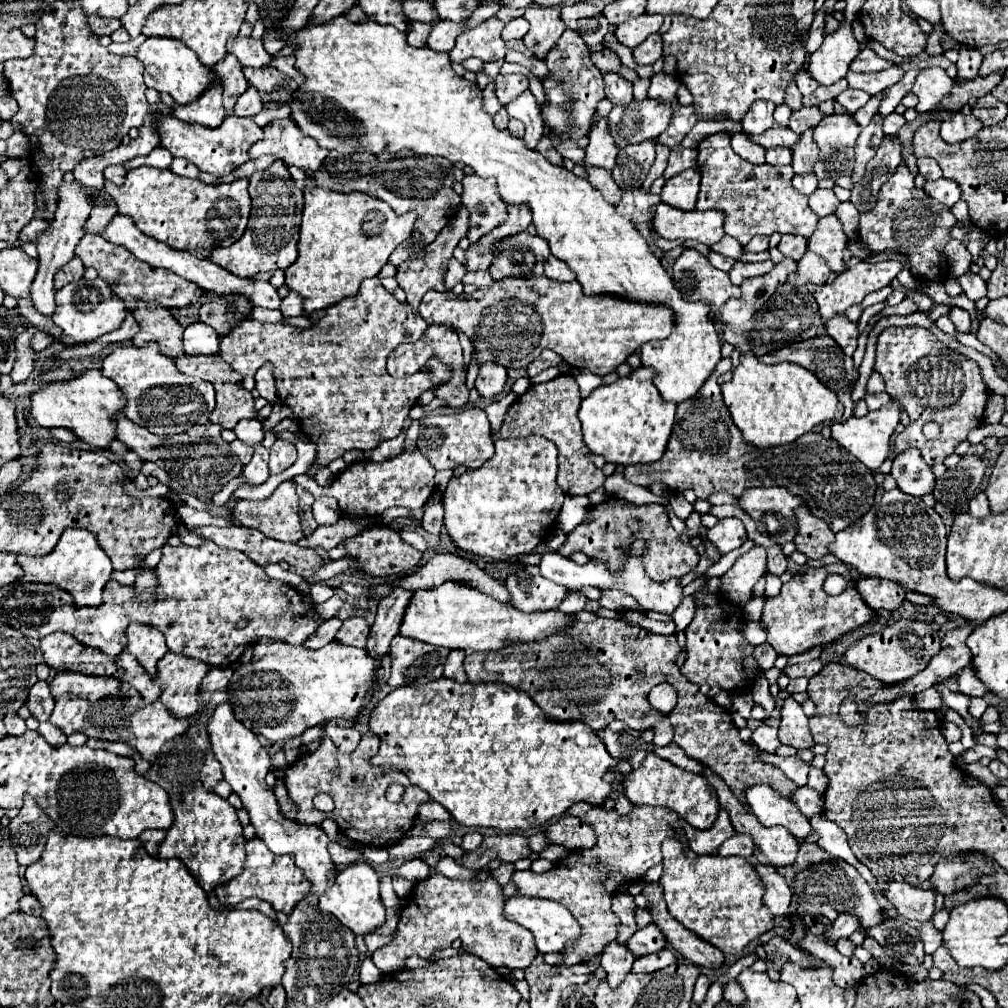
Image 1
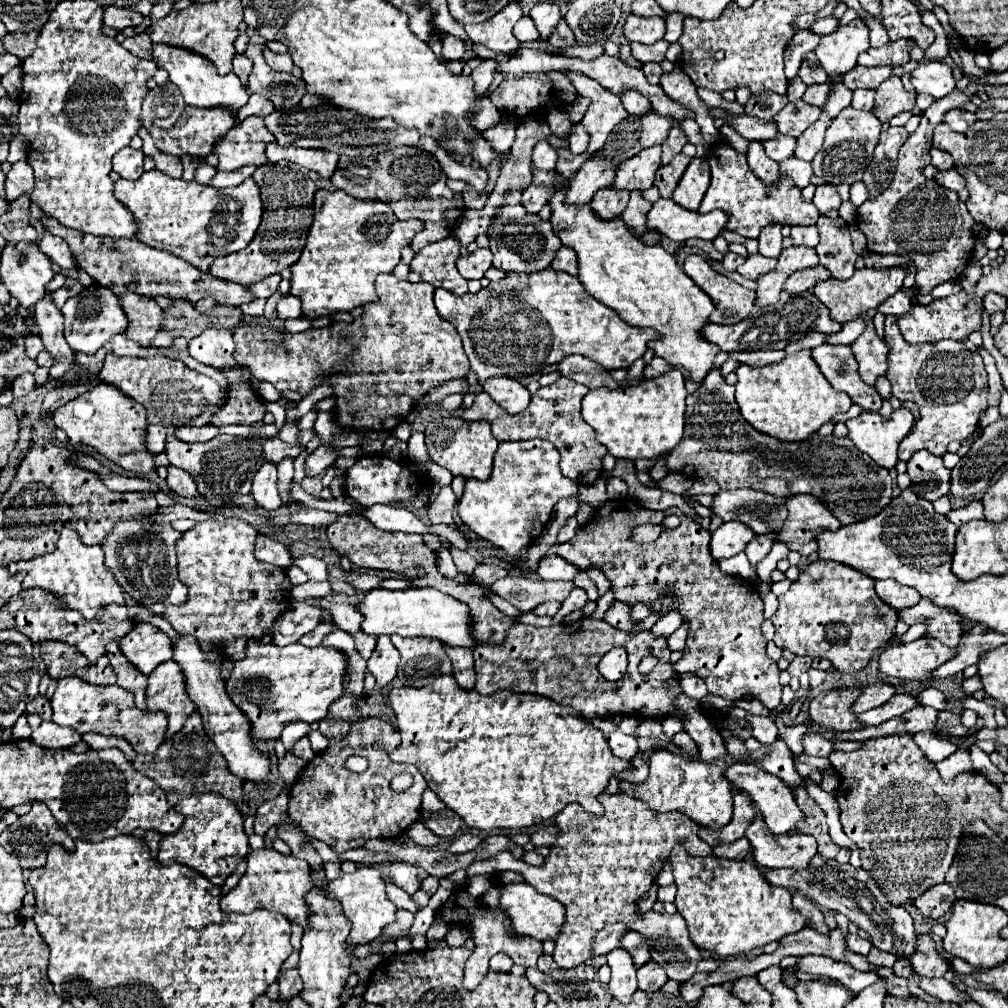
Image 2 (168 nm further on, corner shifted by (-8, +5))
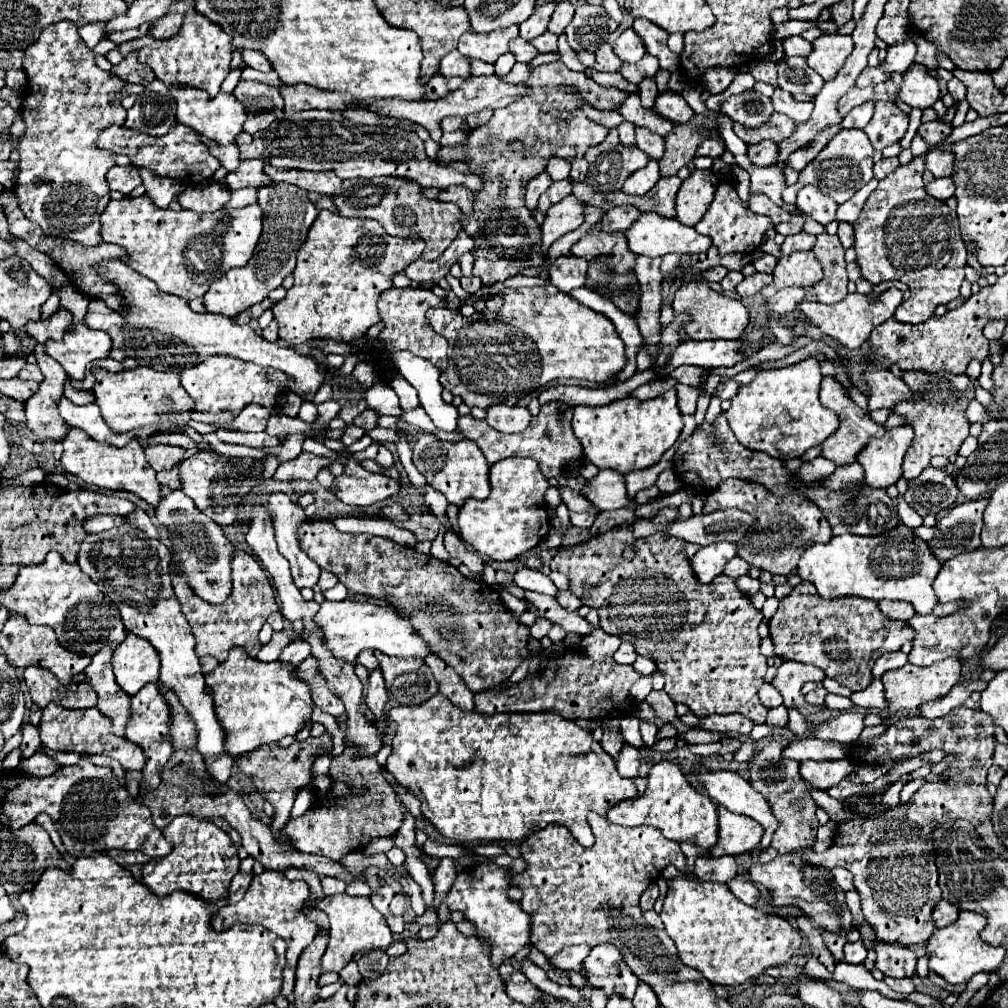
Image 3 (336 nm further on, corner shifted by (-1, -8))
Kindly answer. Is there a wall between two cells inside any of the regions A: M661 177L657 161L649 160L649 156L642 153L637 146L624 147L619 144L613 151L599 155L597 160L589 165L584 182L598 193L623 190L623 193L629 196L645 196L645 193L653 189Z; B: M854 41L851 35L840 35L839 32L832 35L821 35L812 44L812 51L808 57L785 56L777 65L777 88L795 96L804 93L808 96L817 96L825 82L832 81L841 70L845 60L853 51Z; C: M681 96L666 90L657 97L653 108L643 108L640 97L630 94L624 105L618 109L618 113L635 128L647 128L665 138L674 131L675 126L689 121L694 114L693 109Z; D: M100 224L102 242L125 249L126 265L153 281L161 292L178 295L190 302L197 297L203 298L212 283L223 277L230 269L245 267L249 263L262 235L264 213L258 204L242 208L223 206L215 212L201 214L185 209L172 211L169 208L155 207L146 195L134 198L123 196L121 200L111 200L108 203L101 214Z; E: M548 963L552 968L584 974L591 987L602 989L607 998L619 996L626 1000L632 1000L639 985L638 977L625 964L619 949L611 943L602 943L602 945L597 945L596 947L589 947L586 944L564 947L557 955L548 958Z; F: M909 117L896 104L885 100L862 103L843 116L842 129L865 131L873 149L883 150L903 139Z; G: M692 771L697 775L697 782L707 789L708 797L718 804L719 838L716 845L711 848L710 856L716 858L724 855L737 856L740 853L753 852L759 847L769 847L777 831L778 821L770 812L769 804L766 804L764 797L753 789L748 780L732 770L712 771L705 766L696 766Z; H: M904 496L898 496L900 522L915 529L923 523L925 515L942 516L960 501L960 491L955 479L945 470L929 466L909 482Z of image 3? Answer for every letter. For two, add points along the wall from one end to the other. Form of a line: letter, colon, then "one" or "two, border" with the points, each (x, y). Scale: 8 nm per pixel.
A: two, border (649, 162), (636, 170), (622, 185), (622, 189)
B: two, border (806, 58), (806, 62), (825, 81)
C: two, border (653, 108), (658, 114), (675, 125)
D: one
E: two, border (592, 947), (581, 961), (581, 969), (584, 973)
F: two, border (875, 100), (873, 112), (862, 130)
G: two, border (718, 806), (724, 806), (733, 812), (752, 818), (763, 830), (759, 843), (760, 846)
H: two, border (903, 497), (912, 508), (922, 518)

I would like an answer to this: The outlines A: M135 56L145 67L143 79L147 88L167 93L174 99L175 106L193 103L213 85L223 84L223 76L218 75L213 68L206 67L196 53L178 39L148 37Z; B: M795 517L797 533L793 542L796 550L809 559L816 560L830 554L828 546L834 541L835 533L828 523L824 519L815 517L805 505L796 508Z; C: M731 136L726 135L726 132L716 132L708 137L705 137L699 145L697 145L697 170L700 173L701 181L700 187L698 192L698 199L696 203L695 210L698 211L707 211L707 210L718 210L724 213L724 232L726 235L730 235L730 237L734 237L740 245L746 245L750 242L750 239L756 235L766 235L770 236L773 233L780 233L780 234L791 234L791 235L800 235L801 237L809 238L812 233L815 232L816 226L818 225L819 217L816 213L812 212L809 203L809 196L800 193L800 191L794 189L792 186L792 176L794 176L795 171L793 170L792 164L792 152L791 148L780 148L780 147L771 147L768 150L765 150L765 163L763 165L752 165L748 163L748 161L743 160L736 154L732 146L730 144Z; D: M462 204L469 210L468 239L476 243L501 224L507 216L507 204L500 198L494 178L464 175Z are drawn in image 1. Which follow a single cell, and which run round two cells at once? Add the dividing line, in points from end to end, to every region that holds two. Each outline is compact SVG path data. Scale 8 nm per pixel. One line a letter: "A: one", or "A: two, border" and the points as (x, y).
A: one
B: one
C: two, border (765, 163), (778, 164), (790, 165)
D: one

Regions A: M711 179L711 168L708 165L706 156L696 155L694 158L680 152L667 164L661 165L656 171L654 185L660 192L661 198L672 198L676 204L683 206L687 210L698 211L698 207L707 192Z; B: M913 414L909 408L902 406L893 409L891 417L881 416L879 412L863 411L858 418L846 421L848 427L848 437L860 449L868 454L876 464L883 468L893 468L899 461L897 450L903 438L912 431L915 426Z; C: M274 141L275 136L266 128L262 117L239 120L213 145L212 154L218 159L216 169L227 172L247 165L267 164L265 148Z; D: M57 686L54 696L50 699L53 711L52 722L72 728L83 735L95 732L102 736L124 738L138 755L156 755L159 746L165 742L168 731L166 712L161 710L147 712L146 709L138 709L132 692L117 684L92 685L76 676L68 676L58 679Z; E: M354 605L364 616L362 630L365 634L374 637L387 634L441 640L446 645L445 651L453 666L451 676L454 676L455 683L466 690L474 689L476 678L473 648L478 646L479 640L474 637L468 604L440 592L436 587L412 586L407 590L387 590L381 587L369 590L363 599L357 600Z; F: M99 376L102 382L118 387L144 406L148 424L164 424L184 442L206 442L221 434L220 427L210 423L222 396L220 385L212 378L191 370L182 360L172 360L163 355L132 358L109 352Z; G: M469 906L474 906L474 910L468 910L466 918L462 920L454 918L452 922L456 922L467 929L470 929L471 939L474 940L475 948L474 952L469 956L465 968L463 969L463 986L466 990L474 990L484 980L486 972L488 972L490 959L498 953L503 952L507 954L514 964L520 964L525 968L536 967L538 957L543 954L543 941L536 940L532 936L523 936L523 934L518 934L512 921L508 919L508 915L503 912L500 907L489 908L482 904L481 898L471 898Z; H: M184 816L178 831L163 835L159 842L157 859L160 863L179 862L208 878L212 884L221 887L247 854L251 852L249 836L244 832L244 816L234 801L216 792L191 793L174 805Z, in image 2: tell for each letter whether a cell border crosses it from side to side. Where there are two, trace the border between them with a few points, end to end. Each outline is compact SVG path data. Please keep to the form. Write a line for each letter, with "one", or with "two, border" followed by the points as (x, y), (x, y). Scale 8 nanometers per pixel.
A: two, border (692, 158), (679, 177), (671, 197)
B: one
C: one
D: one
E: two, border (446, 646), (465, 645), (472, 649)
F: two, border (209, 423), (203, 425), (182, 425), (171, 432)
G: one
H: one

